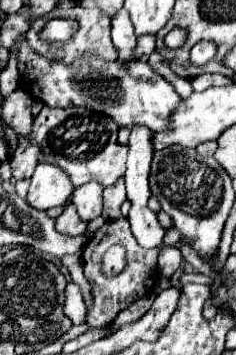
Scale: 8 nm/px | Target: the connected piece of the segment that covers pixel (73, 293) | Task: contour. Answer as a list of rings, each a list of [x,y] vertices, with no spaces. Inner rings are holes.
[[[69,282],[67,290],[65,290],[65,296],[67,296],[67,300],[65,300],[65,314],[71,318],[73,324],[83,324],[85,322],[85,314],[87,314],[87,306],[83,302],[79,286]]]

